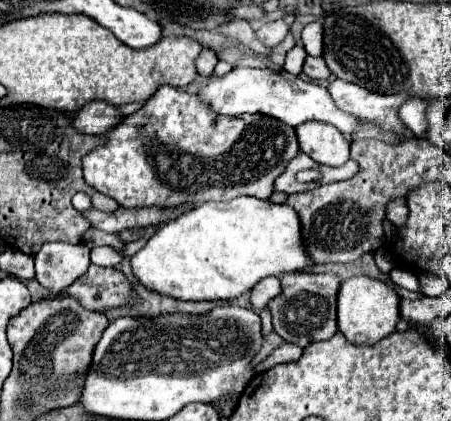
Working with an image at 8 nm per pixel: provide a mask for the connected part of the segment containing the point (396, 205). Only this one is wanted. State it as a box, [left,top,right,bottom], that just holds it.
[385,198,409,226]

